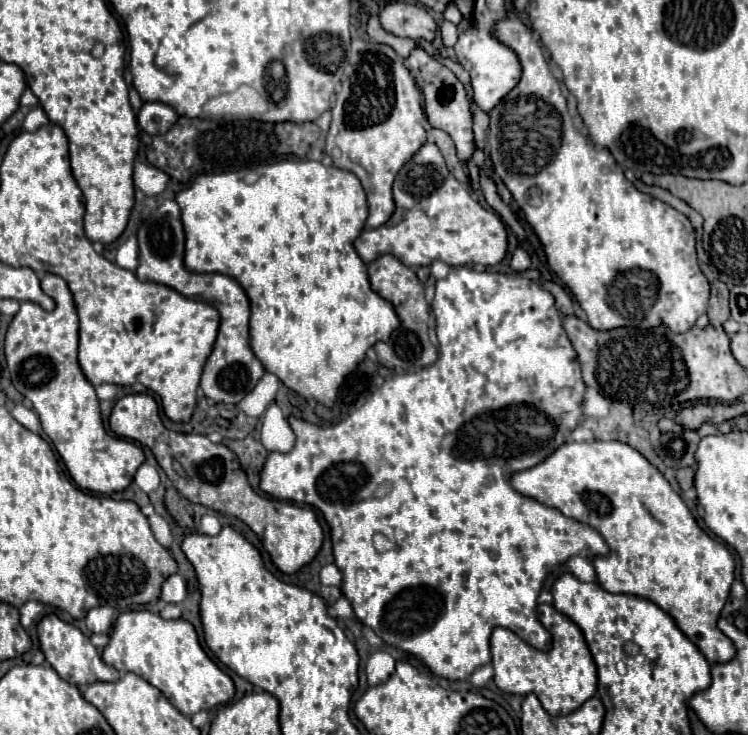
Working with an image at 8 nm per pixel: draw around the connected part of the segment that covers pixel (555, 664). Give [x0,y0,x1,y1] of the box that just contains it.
[491,603,597,715]

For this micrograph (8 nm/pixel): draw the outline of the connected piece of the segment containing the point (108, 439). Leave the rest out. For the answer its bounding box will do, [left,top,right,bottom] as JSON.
[5,273,145,495]

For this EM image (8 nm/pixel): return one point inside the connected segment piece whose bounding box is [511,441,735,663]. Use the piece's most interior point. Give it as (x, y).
(656, 550)

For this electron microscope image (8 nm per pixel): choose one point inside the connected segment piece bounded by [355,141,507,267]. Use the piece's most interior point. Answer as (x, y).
(435, 219)

